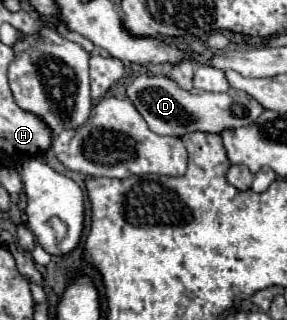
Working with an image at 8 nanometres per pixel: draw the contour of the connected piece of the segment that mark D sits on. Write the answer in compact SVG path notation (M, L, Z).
M150 74L136 76L126 92L132 104L146 120L148 128L156 134L166 134L166 136L182 136L186 132L196 132L196 130L220 134L226 128L250 126L264 112L264 106L260 106L260 102L256 102L250 94L244 94L242 90L230 88L224 94L196 92L196 90L188 92L178 88L172 80L164 76L150 76Z

